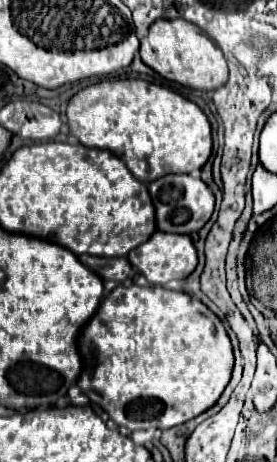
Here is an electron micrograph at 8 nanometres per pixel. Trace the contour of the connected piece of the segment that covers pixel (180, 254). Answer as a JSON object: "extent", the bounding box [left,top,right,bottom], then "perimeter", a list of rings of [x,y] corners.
{"extent":[127,231,197,290],"perimeter":[[[155,231],[149,241],[133,249],[133,253],[127,255],[133,268],[140,274],[145,275],[148,284],[160,285],[166,289],[182,290],[182,284],[197,267],[197,249],[193,245],[193,239],[189,235],[177,235],[177,233],[165,233]]]}

